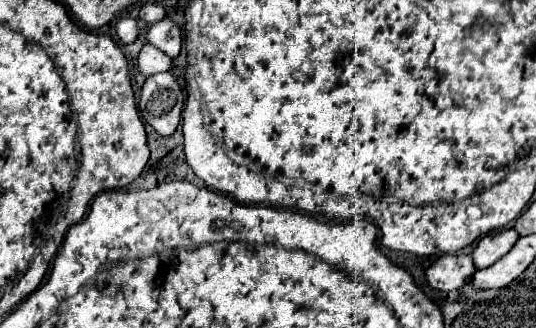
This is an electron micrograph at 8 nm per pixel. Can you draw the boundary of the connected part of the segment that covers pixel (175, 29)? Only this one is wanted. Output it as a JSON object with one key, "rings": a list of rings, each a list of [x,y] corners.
{"rings":[[[163,18],[161,22],[151,24],[149,30],[145,32],[145,38],[147,38],[149,44],[157,46],[159,50],[163,50],[171,58],[175,58],[179,54],[181,42],[183,42],[181,28],[169,18]]]}

